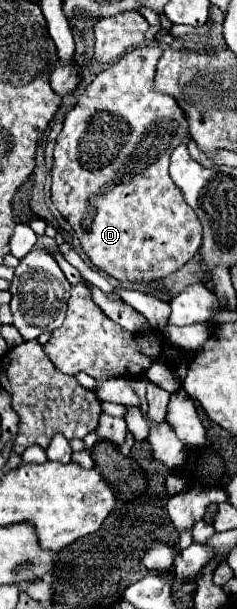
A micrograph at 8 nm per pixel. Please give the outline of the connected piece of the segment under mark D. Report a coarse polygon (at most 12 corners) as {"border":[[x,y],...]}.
{"border":[[160,46],[86,86],[52,202],[90,262],[154,284],[202,244]]}

